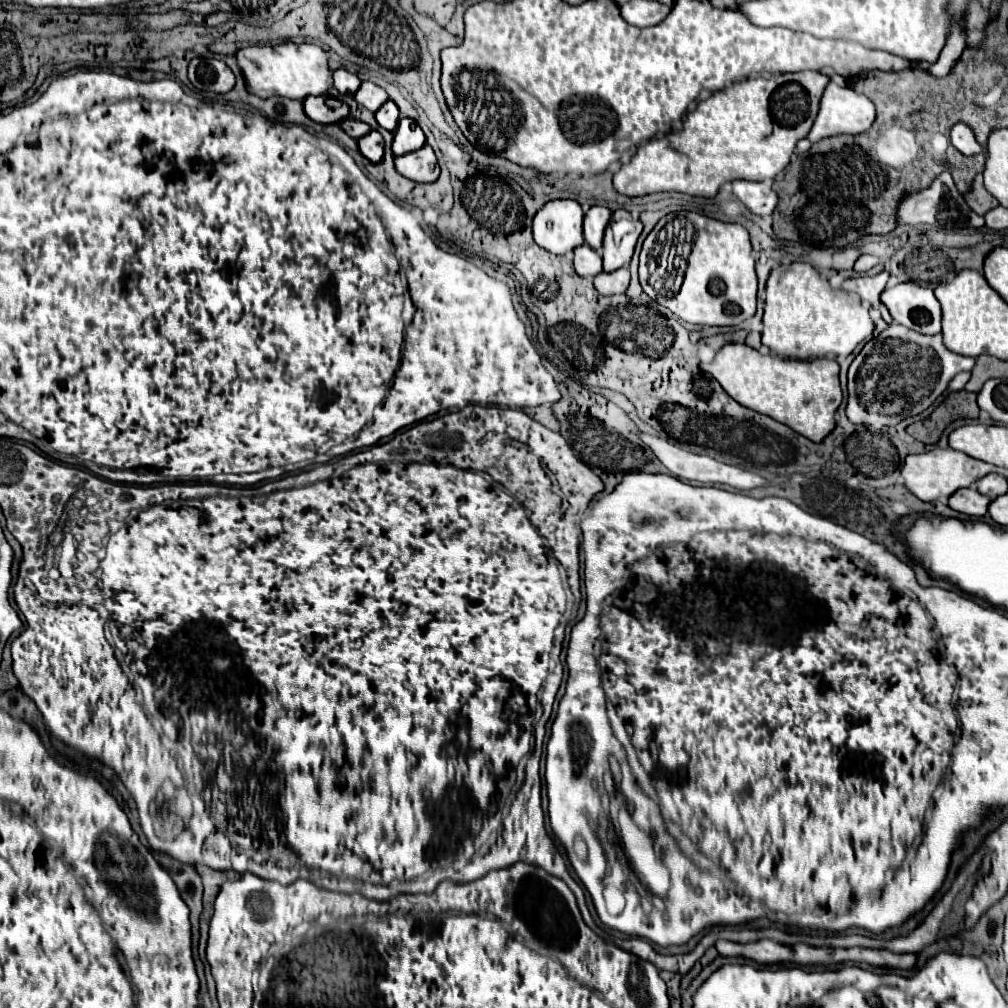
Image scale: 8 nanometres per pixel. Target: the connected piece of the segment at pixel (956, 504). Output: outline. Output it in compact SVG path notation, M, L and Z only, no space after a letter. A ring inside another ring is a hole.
M960 488L948 498L948 504L950 504L950 508L954 508L954 510L958 510L962 514L984 516L986 508L990 504L990 498L980 494L974 488Z

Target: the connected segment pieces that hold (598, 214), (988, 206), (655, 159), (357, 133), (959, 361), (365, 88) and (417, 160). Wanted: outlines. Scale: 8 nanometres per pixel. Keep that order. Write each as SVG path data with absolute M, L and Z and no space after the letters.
M592 206L584 216L584 238L588 246L592 246L594 250L602 248L604 230L610 224L610 218L612 218L612 212L606 206Z
M978 174L978 176L974 178L970 190L964 194L964 200L966 200L966 204L968 204L976 214L980 214L980 216L998 206L998 200L984 188L984 184L982 184L982 174Z
M788 72L788 74L780 74L780 76L774 76L774 78L754 78L754 80L748 80L748 82L736 82L732 84L730 88L724 88L724 90L718 90L713 92L706 100L702 100L698 108L693 112L687 113L684 121L683 129L676 132L676 134L668 134L664 138L654 138L646 144L642 144L638 148L638 152L630 158L628 164L624 164L616 174L614 174L614 188L624 194L624 196L646 196L646 194L654 194L654 192L684 192L684 194L690 194L690 196L704 196L704 198L714 198L718 188L724 184L724 182L730 182L730 180L774 180L778 176L780 170L786 168L786 164L790 162L790 156L796 148L796 142L806 138L806 134L810 132L812 128L812 122L818 114L818 102L820 102L820 96L822 96L822 90L824 86L828 84L828 78L820 72Z
M344 118L342 122L340 122L340 128L350 136L350 138L362 138L364 134L368 134L372 128L368 126L368 124L364 124L364 122L360 122L360 120L354 120L354 118Z
M890 324L882 334L864 344L848 368L846 416L852 424L868 426L874 432L880 432L884 426L896 426L904 418L916 416L932 406L958 372L972 368L974 358L948 350L942 334L924 336L906 326Z
M362 82L360 84L360 88L358 88L358 92L354 94L354 100L360 104L360 106L364 106L364 108L368 108L370 112L376 112L386 100L388 100L388 94L380 88L380 86L376 86L374 82Z
M428 144L406 156L396 156L394 166L398 174L406 176L412 182L434 182L440 174L434 150Z

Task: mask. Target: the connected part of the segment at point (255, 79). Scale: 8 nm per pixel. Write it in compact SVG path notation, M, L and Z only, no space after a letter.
M282 42L274 46L246 46L236 52L238 66L244 74L246 88L250 94L256 94L260 98L272 98L272 96L284 96L284 98L296 98L304 100L306 96L314 94L326 94L326 90L332 86L332 72L328 70L328 56L326 52L310 42Z

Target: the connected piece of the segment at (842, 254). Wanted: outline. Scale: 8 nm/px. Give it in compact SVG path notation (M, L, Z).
M847 247L840 249L834 254L837 268L839 270L850 270L853 268L861 252L858 247Z

